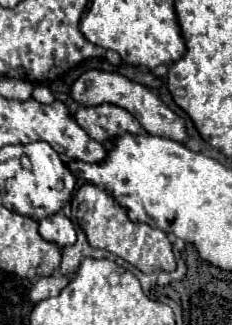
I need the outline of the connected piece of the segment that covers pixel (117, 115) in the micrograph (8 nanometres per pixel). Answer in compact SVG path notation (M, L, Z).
M116 105L82 107L74 117L92 139L104 143L106 147L114 141L114 135L124 135L126 131L132 135L144 133L142 125L126 109Z

